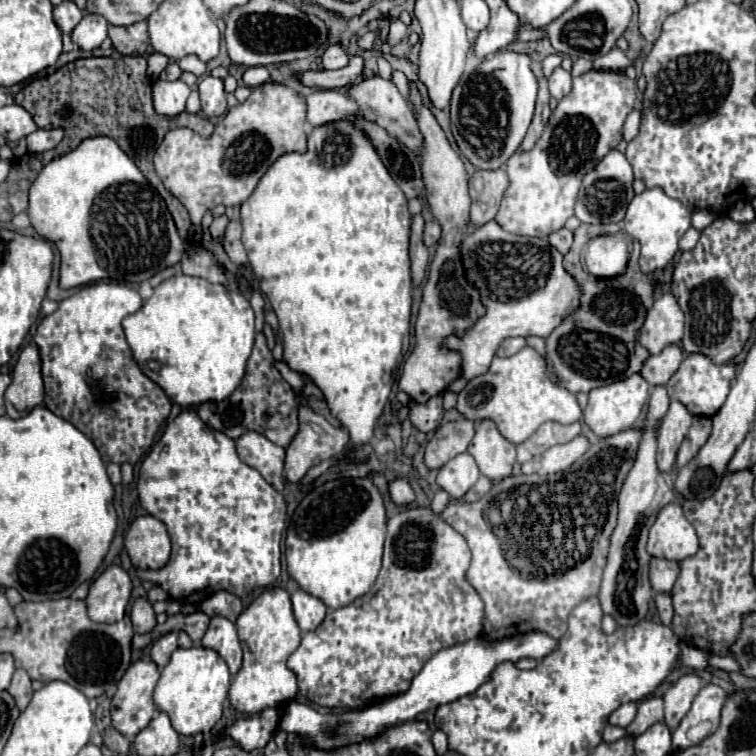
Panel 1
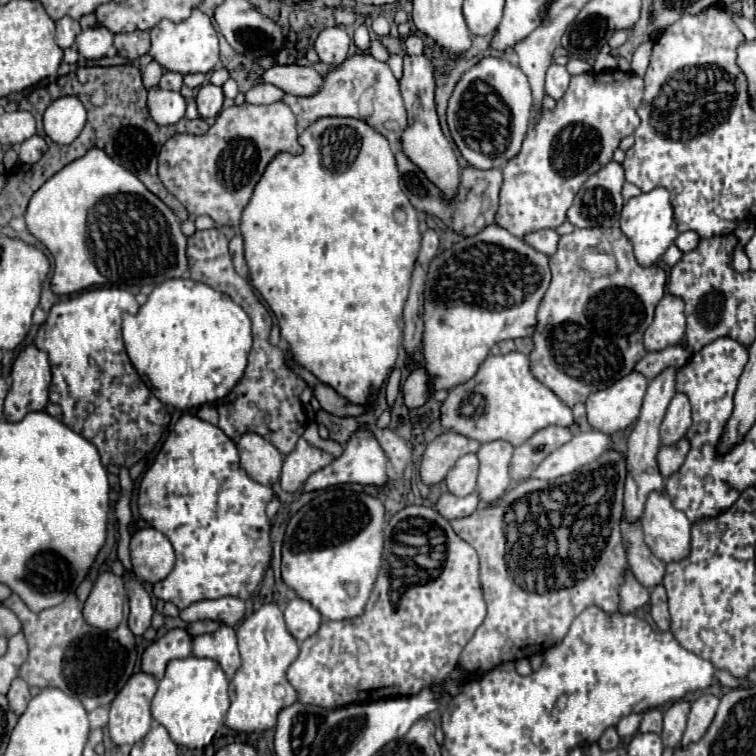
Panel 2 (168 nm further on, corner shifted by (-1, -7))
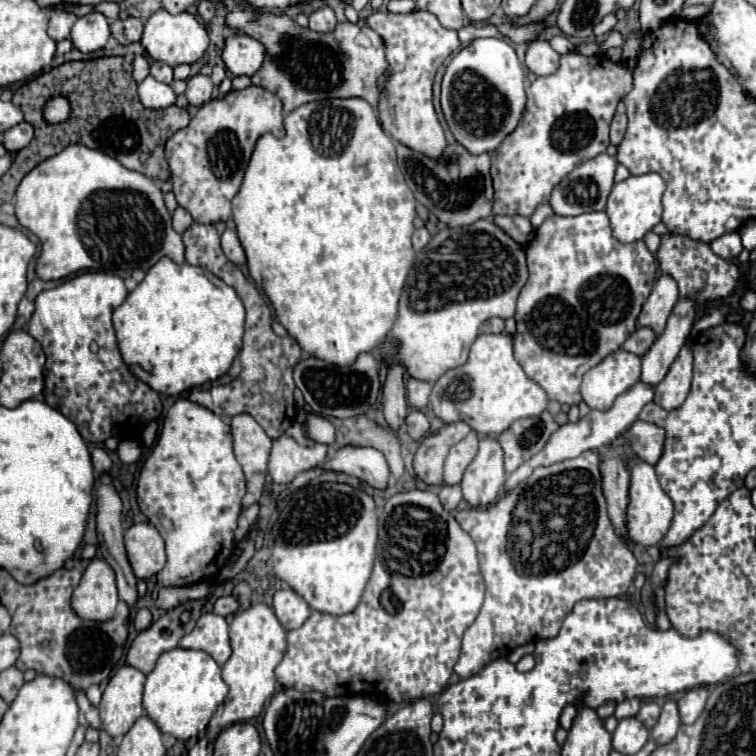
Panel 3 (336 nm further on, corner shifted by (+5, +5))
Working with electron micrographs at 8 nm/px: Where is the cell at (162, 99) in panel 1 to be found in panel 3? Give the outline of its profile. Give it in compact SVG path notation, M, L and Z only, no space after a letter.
M147 76L139 84L137 92L139 92L139 100L141 100L141 104L145 108L159 110L159 108L167 108L167 106L173 106L175 104L175 94L173 94L171 86L155 80L153 76Z

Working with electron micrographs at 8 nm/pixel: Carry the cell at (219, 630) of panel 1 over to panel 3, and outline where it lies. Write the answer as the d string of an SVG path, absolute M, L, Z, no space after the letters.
M207 614L197 620L197 626L185 634L179 642L181 648L193 648L207 652L219 666L223 666L231 656L229 630L223 616Z

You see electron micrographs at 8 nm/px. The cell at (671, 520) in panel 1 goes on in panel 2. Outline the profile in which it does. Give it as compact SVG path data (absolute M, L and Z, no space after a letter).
M651 492L641 520L645 544L665 564L679 562L691 552L691 522L673 508L665 494Z

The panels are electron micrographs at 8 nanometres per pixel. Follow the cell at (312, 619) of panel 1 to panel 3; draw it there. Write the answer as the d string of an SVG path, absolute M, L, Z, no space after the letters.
M283 588L273 594L273 610L285 630L299 628L311 614L311 608L305 604L305 600L291 588Z

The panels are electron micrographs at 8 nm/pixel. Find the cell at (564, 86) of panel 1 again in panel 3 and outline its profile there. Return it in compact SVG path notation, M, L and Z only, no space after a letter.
M533 40L527 44L525 64L535 76L549 76L557 70L559 54L549 46L547 40Z

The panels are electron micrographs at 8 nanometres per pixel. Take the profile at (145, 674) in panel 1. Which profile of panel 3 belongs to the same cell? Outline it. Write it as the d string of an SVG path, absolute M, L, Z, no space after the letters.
M121 666L109 680L109 684L103 690L101 702L99 702L99 714L103 728L109 736L123 736L129 732L129 728L135 724L135 720L143 714L141 706L141 696L143 696L143 684L145 684L145 674L137 668L131 666Z

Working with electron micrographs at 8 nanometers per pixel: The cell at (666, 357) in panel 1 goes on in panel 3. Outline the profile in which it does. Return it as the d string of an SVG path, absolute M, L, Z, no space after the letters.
M637 328L637 330L631 332L629 338L623 342L623 348L625 348L627 352L633 352L633 354L637 354L637 356L643 356L643 354L649 350L649 346L653 344L655 338L657 338L657 336L653 334L651 328Z

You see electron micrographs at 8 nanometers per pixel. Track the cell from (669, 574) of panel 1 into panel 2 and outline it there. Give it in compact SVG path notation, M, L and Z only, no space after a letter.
M623 520L621 532L623 532L623 542L627 546L627 562L631 564L635 578L645 588L655 588L657 584L661 584L665 578L665 564L659 558L655 558L647 548L647 544L643 542L641 524L639 522L627 524Z

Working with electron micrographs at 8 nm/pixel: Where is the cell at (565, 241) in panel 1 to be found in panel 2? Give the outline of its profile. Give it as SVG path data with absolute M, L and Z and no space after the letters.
M539 230L539 232L531 232L531 236L525 236L525 242L529 242L539 252L551 256L557 252L559 234L555 230Z

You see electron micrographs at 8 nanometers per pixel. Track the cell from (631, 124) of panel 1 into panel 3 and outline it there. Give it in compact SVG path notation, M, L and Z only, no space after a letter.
M619 102L617 106L617 112L615 112L615 118L611 122L611 144L619 146L619 142L623 140L625 136L625 130L627 130L627 116L625 116L625 104Z

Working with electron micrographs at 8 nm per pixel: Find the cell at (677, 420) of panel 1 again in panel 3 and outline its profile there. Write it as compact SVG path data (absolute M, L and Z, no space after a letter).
M685 344L671 364L667 376L657 384L655 392L655 402L661 404L665 410L679 408L689 394L691 386L691 376L693 376L693 352L691 346Z

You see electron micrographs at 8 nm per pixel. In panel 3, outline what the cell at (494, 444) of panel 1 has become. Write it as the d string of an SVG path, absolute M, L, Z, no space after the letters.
M487 438L479 442L479 454L469 464L463 474L461 490L463 500L473 506L489 506L493 504L503 488L505 470L503 470L503 452L495 438Z

